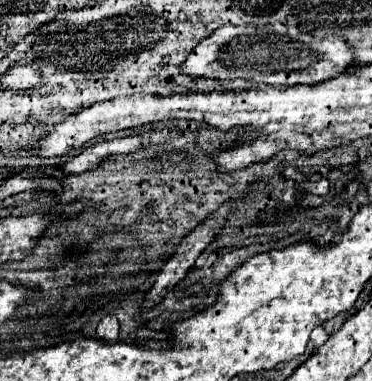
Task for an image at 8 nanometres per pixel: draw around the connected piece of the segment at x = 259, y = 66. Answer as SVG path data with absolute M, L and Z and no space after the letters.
M282 23L274 25L224 25L206 37L184 61L182 71L208 79L246 79L272 85L314 85L344 73L352 65L352 51L340 37L312 37Z

